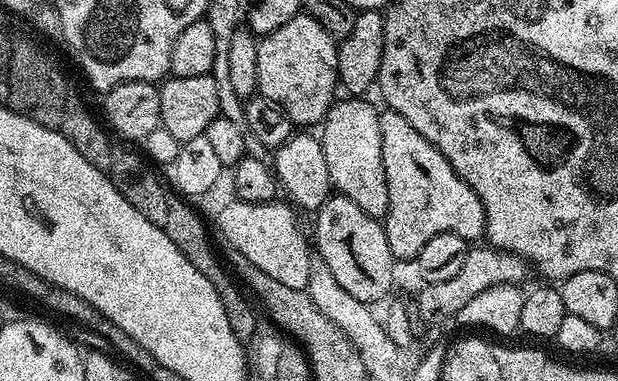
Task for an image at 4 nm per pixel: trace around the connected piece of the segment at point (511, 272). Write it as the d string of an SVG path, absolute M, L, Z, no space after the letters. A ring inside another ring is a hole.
M481 246L470 247L469 252L465 255L463 266L459 266L459 274L455 274L451 278L447 278L444 282L431 282L430 284L422 283L421 289L417 292L417 300L415 300L415 307L419 310L422 321L426 325L441 324L444 320L452 321L462 310L471 298L475 298L477 294L483 293L488 287L503 286L504 284L518 284L522 283L525 276L525 268L527 269L527 261L522 256L516 256L513 252L504 252L492 246L484 246L485 248L477 248Z

